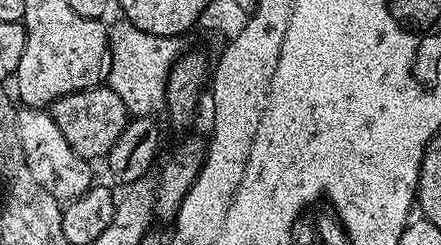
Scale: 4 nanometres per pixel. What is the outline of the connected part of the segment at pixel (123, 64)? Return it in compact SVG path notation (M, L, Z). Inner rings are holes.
M126 19L111 22L108 25L108 46L110 47L110 71L106 82L107 88L114 91L114 95L118 95L118 99L122 99L122 103L126 103L129 114L132 117L152 117L156 112L165 108L166 87L168 86L168 73L172 69L172 64L177 57L181 56L180 41L175 37L163 37L162 35L150 35L146 31L142 31L138 27L134 27L134 23L130 23Z

